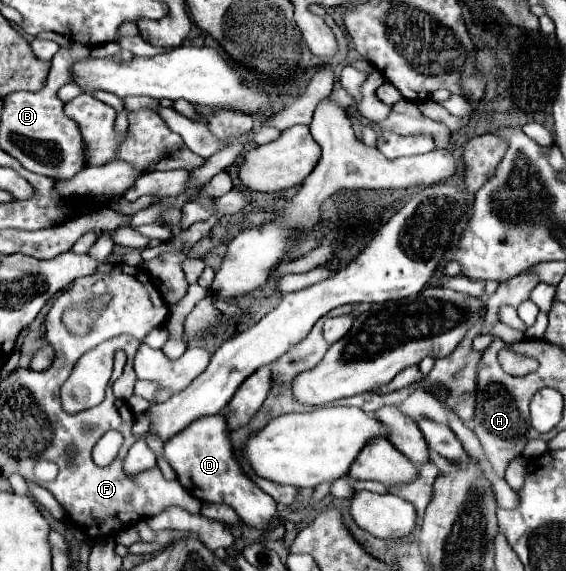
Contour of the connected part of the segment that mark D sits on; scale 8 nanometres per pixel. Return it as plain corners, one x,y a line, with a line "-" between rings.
217,413
211,417
201,417
183,433
175,435
165,443
163,449
165,461
173,467
177,473
179,483
193,493
199,501
209,501
209,503
225,503
235,509
235,513
253,527
267,525
275,513
277,513
277,503
273,501
271,495
261,491
241,469
241,465
233,457
233,445
229,441
229,429
225,415

